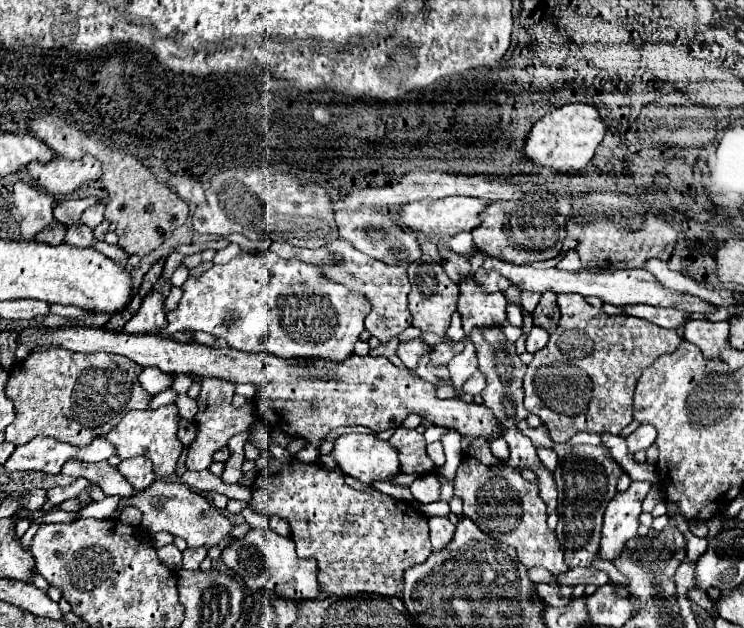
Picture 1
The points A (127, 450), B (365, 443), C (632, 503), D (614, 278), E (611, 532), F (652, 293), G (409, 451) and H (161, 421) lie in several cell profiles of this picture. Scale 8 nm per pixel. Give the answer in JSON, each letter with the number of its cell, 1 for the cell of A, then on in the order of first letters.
{"A":1,"B":2,"C":3,"D":4,"E":3,"F":4,"G":5,"H":1}

